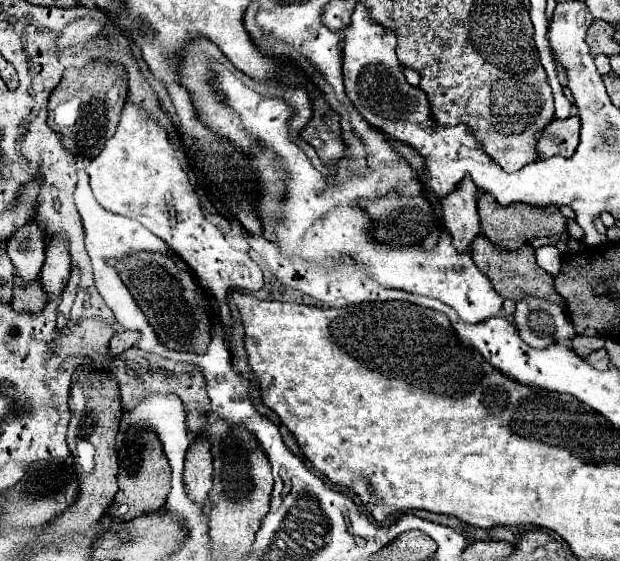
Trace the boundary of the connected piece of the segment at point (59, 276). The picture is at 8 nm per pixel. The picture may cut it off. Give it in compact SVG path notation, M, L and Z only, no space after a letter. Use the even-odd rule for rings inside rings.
M53 238L47 244L45 264L43 264L43 270L41 270L43 288L51 298L61 296L63 288L67 286L69 272L71 272L69 242L65 242L65 238Z

